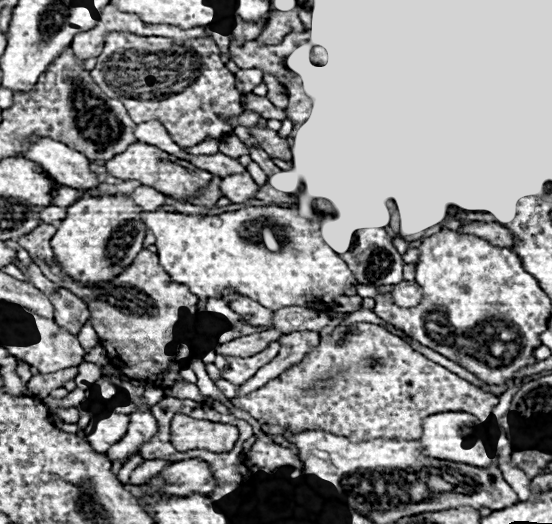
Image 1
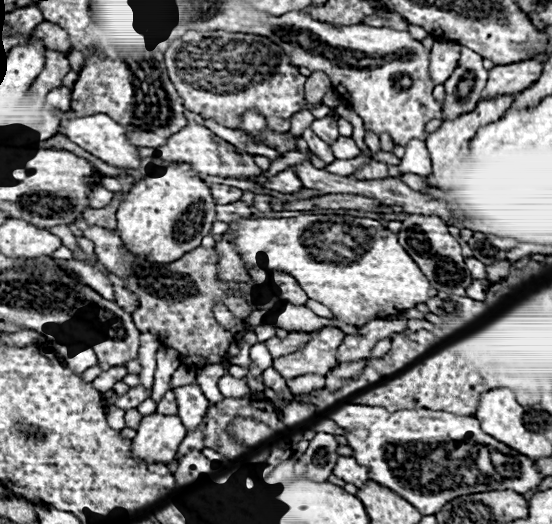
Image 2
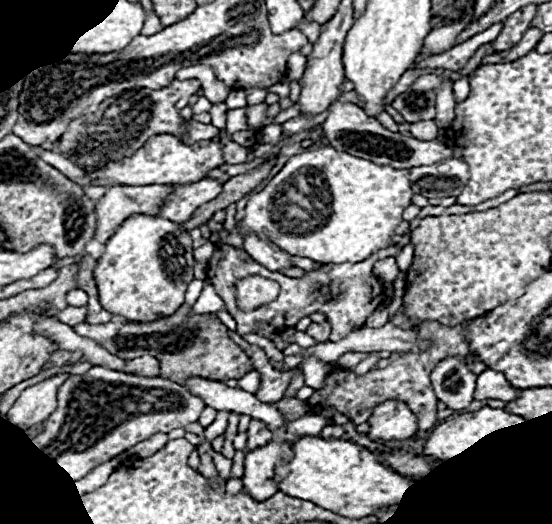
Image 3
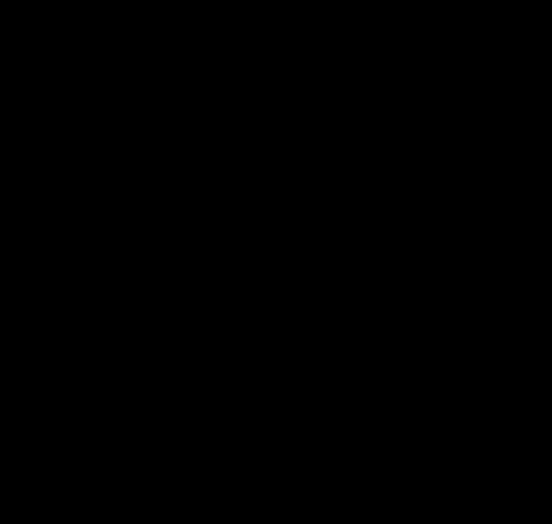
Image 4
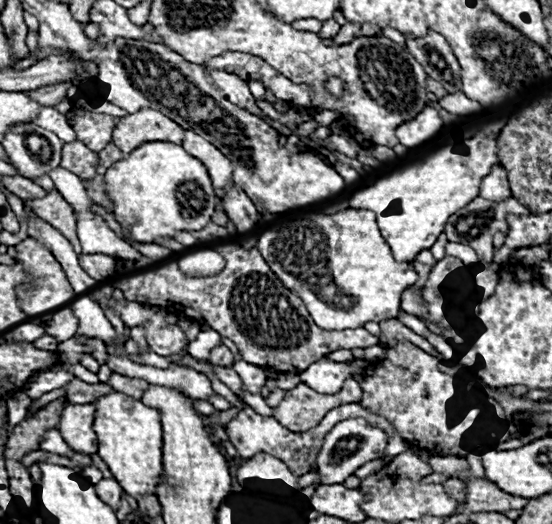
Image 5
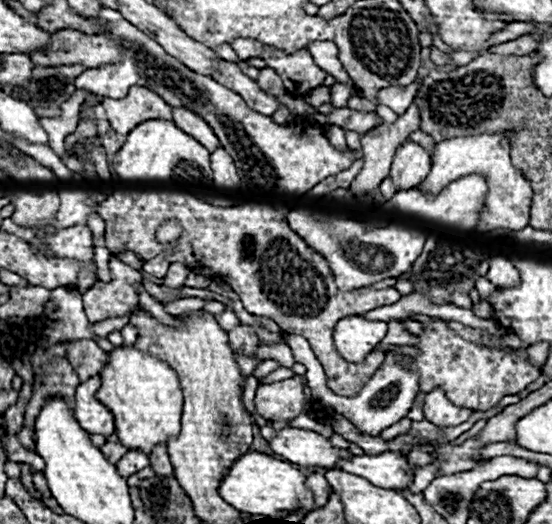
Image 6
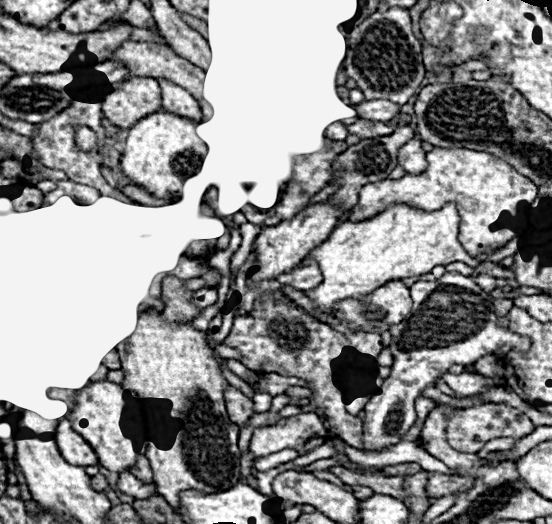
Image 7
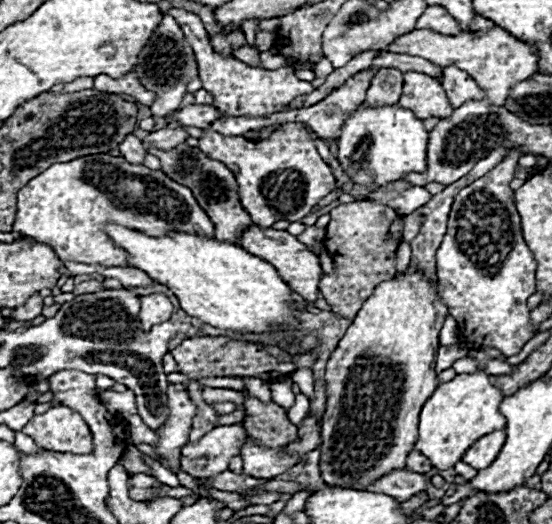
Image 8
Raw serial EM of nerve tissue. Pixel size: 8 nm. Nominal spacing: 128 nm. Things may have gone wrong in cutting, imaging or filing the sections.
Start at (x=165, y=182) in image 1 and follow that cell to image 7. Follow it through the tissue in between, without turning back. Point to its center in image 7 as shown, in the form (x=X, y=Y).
(x=137, y=97)

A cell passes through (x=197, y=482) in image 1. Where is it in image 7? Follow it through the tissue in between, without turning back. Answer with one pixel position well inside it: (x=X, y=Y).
(x=300, y=489)

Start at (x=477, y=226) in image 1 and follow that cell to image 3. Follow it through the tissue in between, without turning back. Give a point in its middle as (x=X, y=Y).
(x=531, y=38)

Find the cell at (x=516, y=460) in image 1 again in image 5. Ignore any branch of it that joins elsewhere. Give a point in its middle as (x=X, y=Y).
(x=482, y=496)

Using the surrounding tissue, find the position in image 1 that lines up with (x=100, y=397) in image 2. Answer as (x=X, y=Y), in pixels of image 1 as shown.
(x=41, y=401)

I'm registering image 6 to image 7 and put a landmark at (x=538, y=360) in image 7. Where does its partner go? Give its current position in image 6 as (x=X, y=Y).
(x=549, y=300)

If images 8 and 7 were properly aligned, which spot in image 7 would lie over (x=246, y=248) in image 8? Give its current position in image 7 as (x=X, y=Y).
(x=308, y=245)

